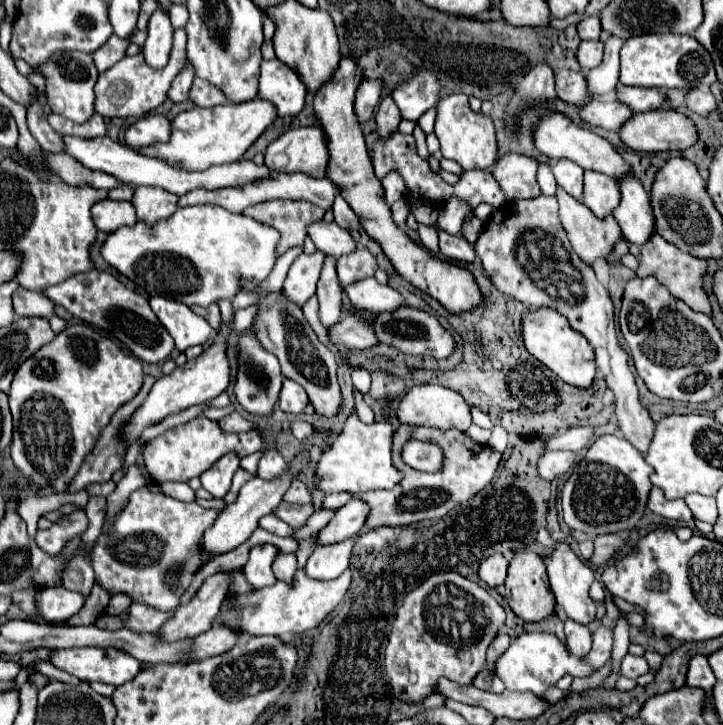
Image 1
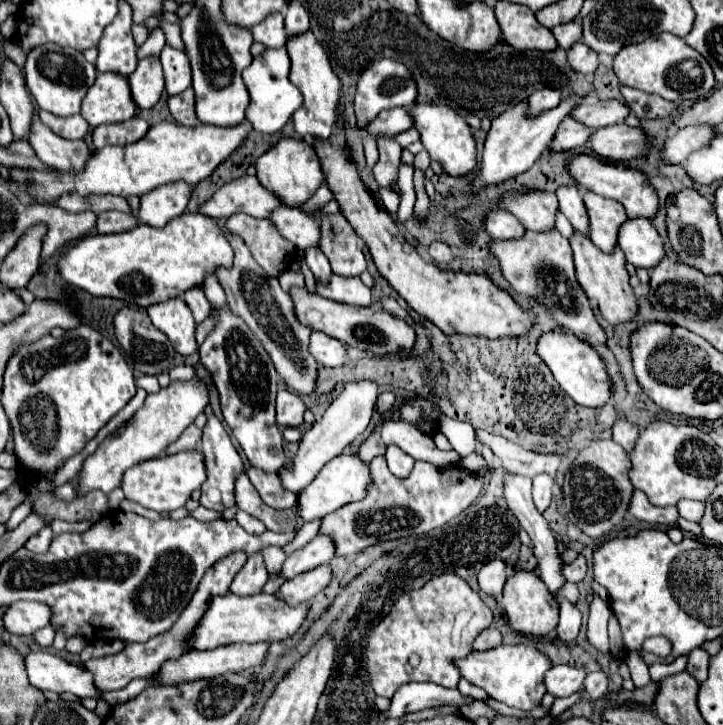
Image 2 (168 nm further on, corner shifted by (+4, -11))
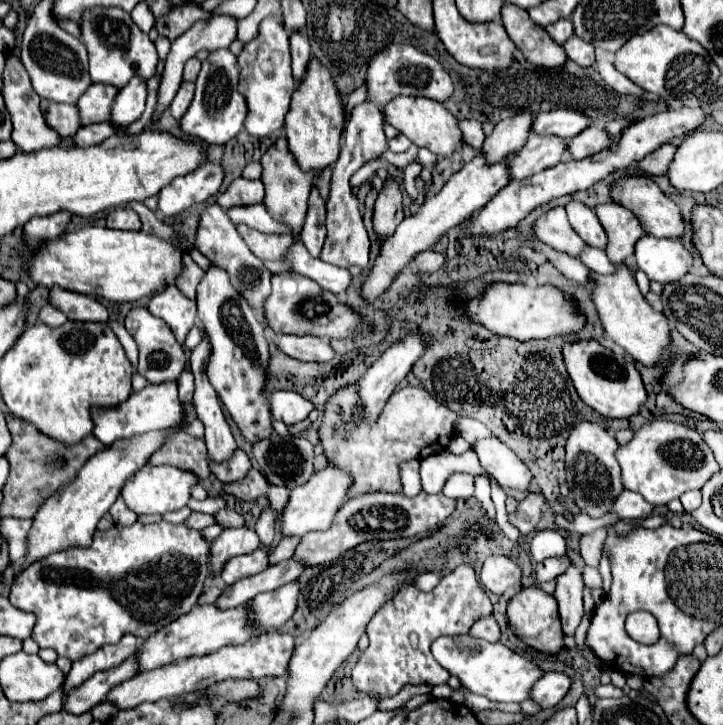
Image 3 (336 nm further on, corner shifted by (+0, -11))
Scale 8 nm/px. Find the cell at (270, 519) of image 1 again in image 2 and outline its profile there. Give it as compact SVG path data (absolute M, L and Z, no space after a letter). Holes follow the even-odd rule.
M236 512L236 516L234 516L234 520L246 530L246 532L252 532L252 534L262 534L266 528L264 528L264 524L260 524L260 520L256 520L256 518L252 518L252 516L248 516L246 512Z

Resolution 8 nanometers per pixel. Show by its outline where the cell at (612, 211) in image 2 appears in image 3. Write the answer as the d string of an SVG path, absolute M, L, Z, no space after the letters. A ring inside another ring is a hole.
M606 202L596 206L598 220L608 236L606 254L610 262L622 264L630 254L634 254L634 244L646 232L640 228L640 222L632 212L616 202Z

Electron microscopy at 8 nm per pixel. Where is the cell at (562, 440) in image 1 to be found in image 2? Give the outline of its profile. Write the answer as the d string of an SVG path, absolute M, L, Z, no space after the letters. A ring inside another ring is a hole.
M476 430L476 440L478 444L488 446L496 454L496 458L500 458L506 470L520 472L522 476L530 476L530 478L536 474L552 476L560 464L560 456L544 456L544 454L522 450L518 444L500 438L496 434L490 434L486 430Z

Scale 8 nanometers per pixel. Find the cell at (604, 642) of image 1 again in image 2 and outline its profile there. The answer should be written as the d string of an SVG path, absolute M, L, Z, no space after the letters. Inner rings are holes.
M552 666L544 674L544 686L548 694L556 698L564 698L580 690L584 676L586 676L584 668L578 666Z

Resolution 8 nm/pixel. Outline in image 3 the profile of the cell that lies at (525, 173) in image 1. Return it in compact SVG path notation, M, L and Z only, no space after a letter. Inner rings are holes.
M556 206L546 214L538 216L538 220L532 224L532 230L542 242L552 246L554 250L566 252L574 258L580 254L584 246L584 240L570 226L566 218L566 210L562 206Z

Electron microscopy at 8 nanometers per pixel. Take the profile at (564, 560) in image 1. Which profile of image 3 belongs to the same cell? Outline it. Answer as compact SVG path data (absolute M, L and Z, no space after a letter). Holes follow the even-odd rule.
M480 440L474 444L474 452L480 458L484 470L488 470L502 488L528 492L532 482L530 468L500 440Z

